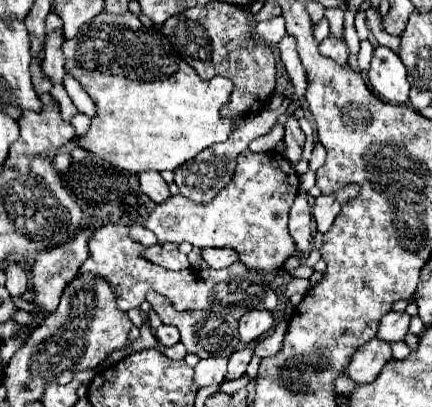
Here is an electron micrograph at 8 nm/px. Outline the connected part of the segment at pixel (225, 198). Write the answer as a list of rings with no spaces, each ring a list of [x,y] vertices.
[[[242,151],[238,155],[238,165],[236,165],[236,173],[234,173],[232,181],[210,203],[196,205],[196,203],[190,203],[190,199],[186,199],[184,195],[174,195],[166,203],[154,207],[154,211],[144,221],[144,227],[156,235],[158,243],[188,241],[200,249],[230,245],[238,251],[240,261],[246,267],[264,271],[264,273],[276,273],[276,269],[280,269],[284,265],[284,261],[296,249],[296,243],[288,233],[288,211],[298,195],[298,187],[300,187],[300,175],[296,173],[294,165],[282,153],[278,153],[278,151],[266,151],[266,153]]]

